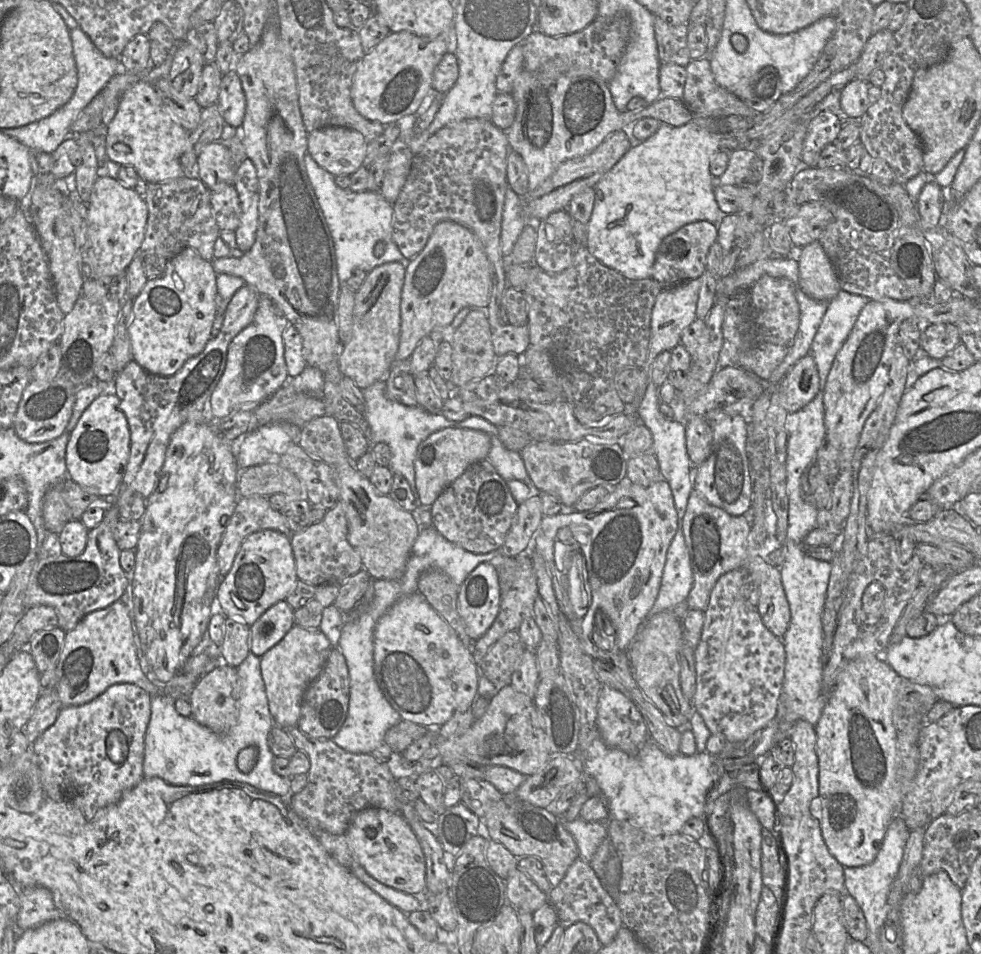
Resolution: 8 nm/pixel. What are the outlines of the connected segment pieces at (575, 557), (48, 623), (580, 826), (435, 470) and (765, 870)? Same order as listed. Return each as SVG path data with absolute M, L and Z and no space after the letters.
M575 552L570 558L568 582L573 611L578 618L583 618L588 612L592 594L585 558L580 552Z
M38 605L26 609L23 617L16 625L12 637L28 644L36 632L55 627L58 627L58 616L54 608L47 605Z
M581 818L564 820L562 824L576 841L579 857L590 863L600 844L608 837L606 821L587 822Z
M447 428L431 434L418 447L415 461L415 484L421 507L431 508L443 490L472 464L485 460L491 447L488 434L471 429Z
M762 828L761 842L762 883L774 894L777 902L781 898L782 869L779 858L779 838L776 833Z

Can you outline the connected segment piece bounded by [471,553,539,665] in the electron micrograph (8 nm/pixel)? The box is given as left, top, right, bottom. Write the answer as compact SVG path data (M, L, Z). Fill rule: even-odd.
M527 553L516 557L503 558L496 556L490 564L497 568L500 585L500 608L494 622L487 632L472 644L472 656L479 665L490 647L509 631L518 630L522 621L533 616L535 600L539 597L537 578L533 561Z

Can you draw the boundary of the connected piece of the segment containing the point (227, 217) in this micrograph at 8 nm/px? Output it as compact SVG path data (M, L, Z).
M234 185L222 191L211 191L211 207L220 230L236 231L241 219L241 205Z

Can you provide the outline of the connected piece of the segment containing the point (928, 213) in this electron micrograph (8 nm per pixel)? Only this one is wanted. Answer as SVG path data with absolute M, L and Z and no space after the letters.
M934 180L928 182L922 188L916 205L921 217L923 230L932 229L940 225L943 204L946 200L946 190Z

